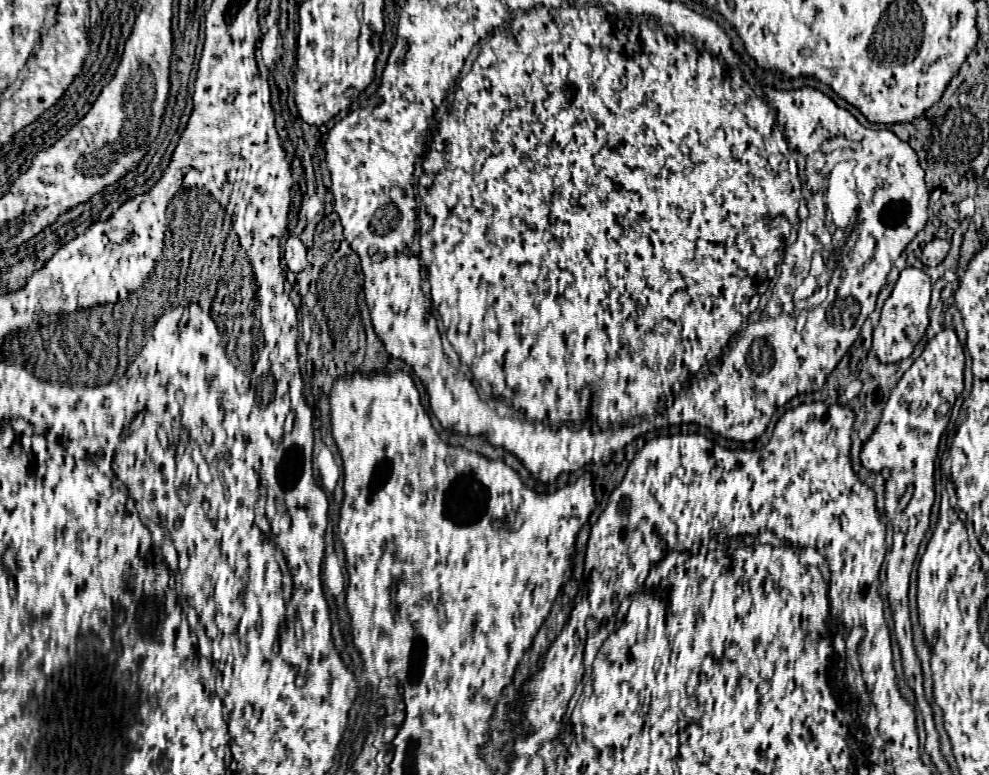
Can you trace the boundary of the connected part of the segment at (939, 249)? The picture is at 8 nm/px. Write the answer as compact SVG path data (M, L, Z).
M931 240L925 248L923 248L923 254L921 254L921 262L925 266L937 266L943 262L943 258L947 256L949 252L949 242L947 240Z

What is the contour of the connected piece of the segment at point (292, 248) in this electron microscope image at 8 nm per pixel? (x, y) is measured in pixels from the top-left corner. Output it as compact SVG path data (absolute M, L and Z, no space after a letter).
M291 234L289 240L287 240L287 244L285 244L285 260L287 260L289 270L293 270L293 272L301 272L301 270L307 266L307 258L305 258L305 254L307 254L305 244L299 240L299 236Z

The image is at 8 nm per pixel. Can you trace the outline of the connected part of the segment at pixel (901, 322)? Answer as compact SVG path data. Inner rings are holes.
M905 268L881 310L881 320L873 330L873 354L883 364L901 362L909 358L915 344L923 338L929 326L929 298L931 298L931 280L919 268Z

